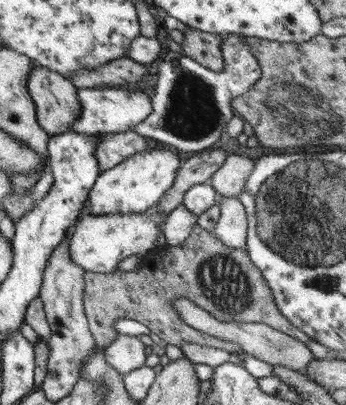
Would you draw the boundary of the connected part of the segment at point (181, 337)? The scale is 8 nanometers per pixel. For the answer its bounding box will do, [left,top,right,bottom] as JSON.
[84,224,310,352]

